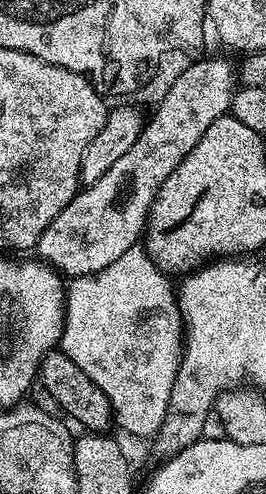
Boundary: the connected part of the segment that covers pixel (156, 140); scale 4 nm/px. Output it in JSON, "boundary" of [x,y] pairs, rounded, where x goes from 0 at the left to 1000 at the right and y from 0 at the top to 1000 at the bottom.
{"boundary":[[[752,119],[741,128],[722,128],[647,170],[632,176],[632,186],[602,200],[602,211],[586,217],[586,227],[564,233],[545,247],[534,269],[368,366],[327,372],[312,383],[286,389],[282,399],[173,455],[158,480],[135,490],[128,508],[139,518],[180,538],[226,551],[241,561],[282,561],[289,557],[335,557],[368,553],[368,545],[398,545],[398,536],[444,528],[474,504],[515,498],[530,490],[545,457],[556,449],[556,425],[575,407],[586,405],[586,393],[602,377],[684,334],[699,310],[759,285],[759,269],[820,245],[820,237],[861,231],[872,215],[872,196],[895,182],[895,144],[883,134],[872,136],[842,119]]]}

